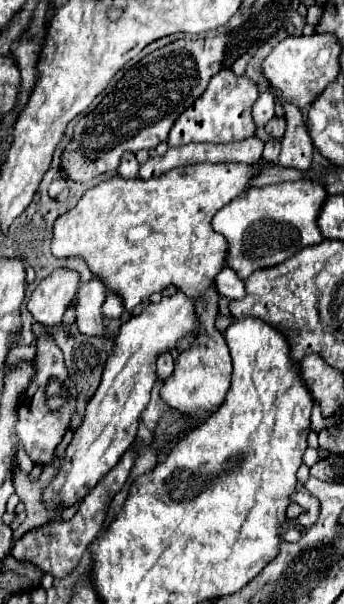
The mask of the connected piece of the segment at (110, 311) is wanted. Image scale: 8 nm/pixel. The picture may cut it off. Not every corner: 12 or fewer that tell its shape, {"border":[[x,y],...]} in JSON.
{"border":[[115,292],[107,294],[103,304],[105,318],[123,314],[123,298]]}

